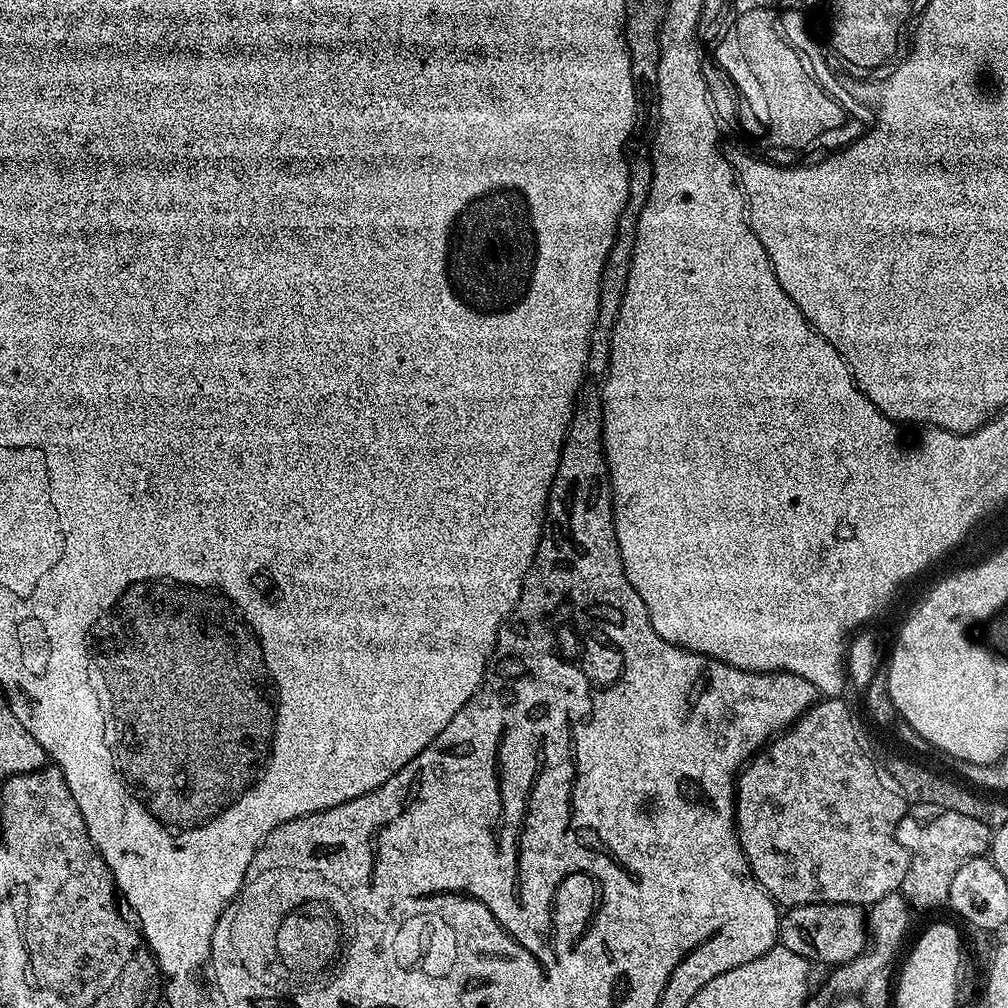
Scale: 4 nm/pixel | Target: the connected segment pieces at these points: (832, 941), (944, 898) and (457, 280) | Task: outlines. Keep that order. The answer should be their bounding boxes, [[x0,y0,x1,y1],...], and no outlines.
[[779,904,870,966],[899,804,994,909],[442,184,538,318]]

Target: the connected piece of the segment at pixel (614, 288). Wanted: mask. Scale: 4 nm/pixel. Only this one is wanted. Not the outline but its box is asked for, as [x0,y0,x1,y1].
[586,127,654,377]

